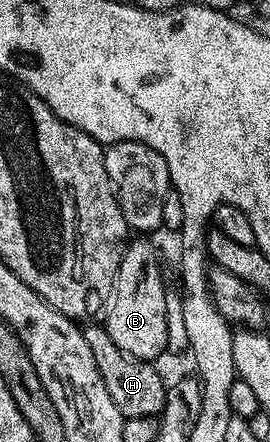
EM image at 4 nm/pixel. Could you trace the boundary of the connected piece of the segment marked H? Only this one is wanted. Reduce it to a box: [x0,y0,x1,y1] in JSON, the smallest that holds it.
[83,325,168,419]

